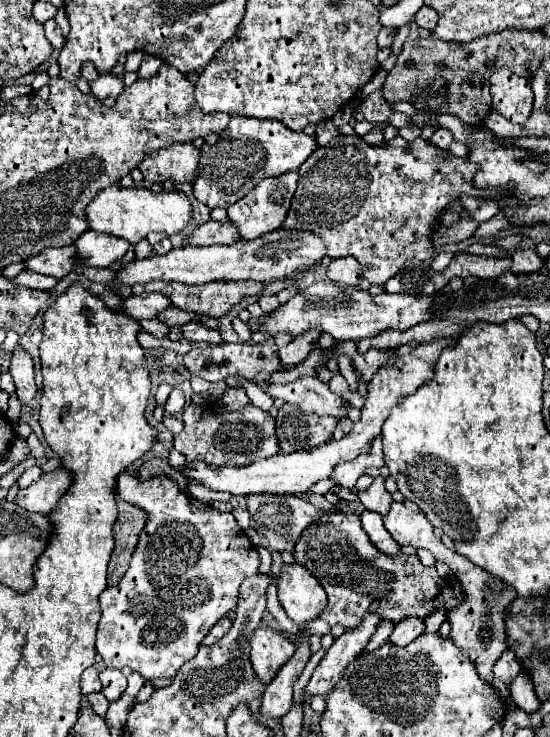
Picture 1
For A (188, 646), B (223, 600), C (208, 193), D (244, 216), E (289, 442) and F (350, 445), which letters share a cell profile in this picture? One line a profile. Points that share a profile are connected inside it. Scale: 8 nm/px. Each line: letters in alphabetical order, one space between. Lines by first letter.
A B
C
D
E
F

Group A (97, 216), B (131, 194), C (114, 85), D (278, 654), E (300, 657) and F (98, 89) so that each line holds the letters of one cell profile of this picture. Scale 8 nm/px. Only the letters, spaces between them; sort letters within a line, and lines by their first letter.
A B
C F
D
E

